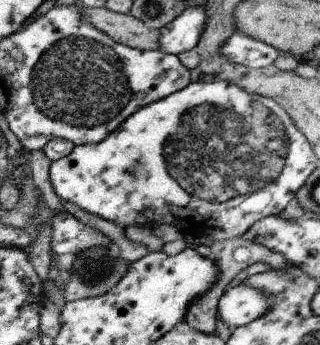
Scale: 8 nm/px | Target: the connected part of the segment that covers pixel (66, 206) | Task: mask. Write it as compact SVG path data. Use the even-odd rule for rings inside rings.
M61 202L61 206L71 217L79 220L85 226L91 226L95 230L99 230L101 234L107 236L113 247L117 250L117 255L127 264L136 262L148 254L147 248L143 244L131 242L124 236L124 230L115 226L115 224L92 215L81 208L77 208L71 202Z

